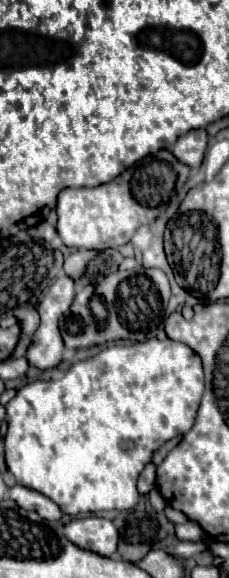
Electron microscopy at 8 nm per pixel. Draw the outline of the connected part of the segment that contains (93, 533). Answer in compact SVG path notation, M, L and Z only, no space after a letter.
M85 517L73 519L63 527L67 539L77 547L87 551L95 551L97 555L111 557L117 551L117 527L109 519L101 517Z

